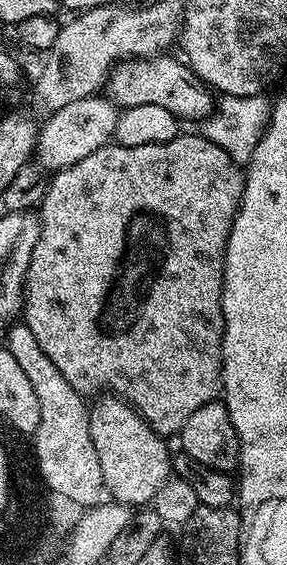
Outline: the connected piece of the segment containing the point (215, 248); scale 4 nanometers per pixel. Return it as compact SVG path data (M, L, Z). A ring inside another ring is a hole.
M180 135L165 143L149 143L141 147L125 147L108 143L93 155L85 155L68 169L58 170L46 186L38 206L39 238L27 261L27 278L23 281L22 320L33 331L41 351L80 395L108 389L108 394L126 402L138 411L143 422L160 437L178 434L185 419L197 407L216 400L221 389L221 350L223 348L223 256L227 254L227 237L239 204L243 202L244 170L217 143L208 137Z

